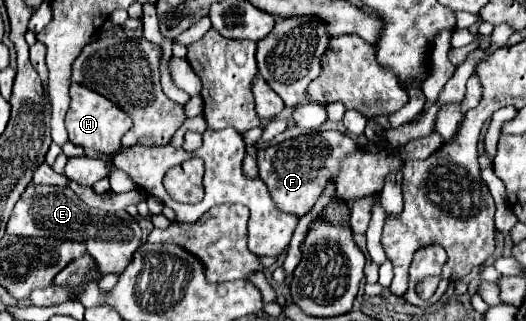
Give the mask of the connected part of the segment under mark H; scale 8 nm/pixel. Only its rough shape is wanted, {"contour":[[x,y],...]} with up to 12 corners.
{"contour":[[84,85],[70,87],[68,139],[116,151],[130,115]]}

